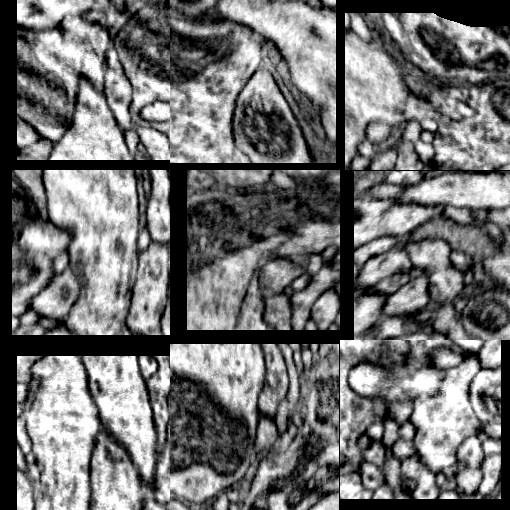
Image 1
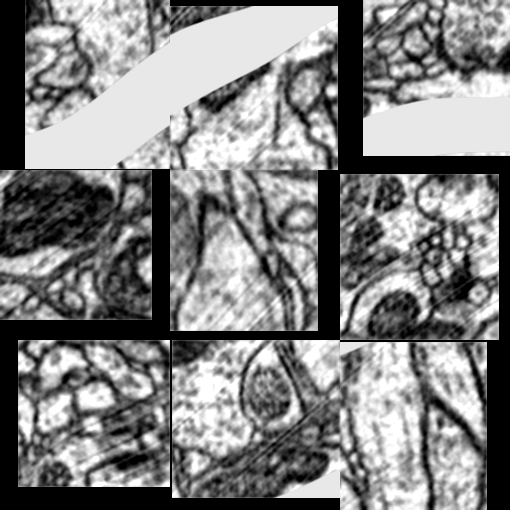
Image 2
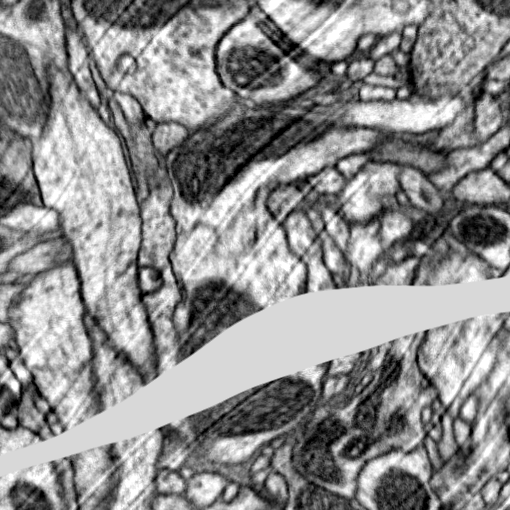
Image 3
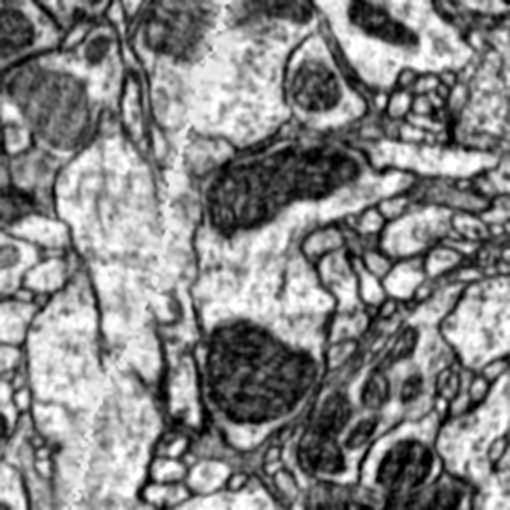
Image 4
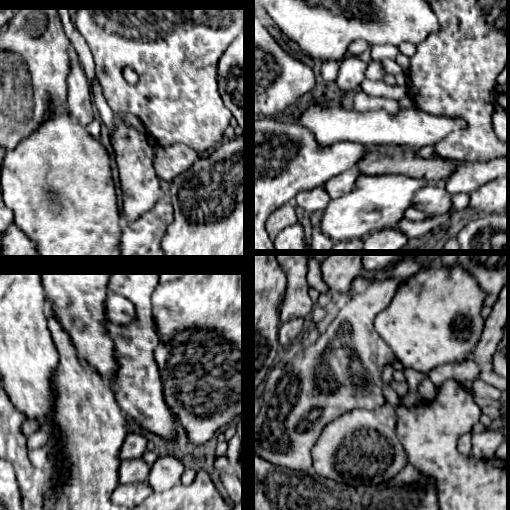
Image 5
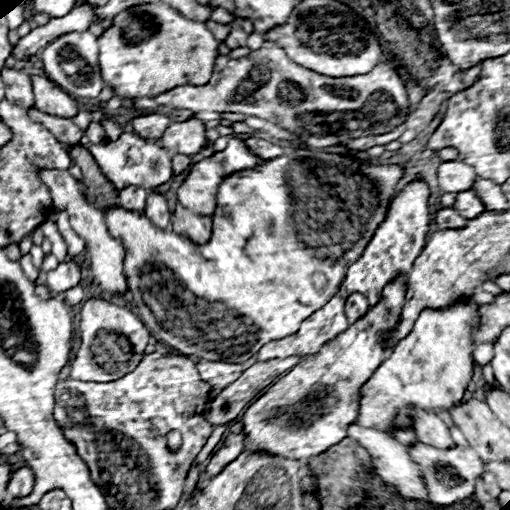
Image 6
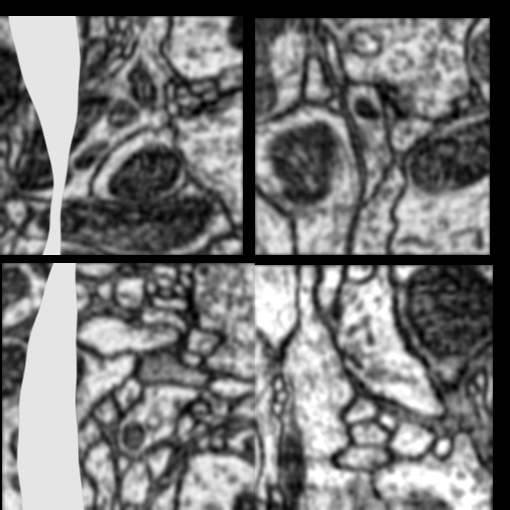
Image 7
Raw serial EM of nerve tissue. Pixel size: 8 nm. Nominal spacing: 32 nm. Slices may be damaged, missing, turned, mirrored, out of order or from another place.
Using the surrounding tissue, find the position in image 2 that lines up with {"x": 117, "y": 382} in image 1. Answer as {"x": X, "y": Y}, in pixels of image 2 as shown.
{"x": 441, "y": 350}

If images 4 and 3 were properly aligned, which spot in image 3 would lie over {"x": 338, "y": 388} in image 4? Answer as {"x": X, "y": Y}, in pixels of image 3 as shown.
{"x": 332, "y": 409}

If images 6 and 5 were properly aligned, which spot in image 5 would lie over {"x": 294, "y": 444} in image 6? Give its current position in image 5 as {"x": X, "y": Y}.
{"x": 25, "y": 160}

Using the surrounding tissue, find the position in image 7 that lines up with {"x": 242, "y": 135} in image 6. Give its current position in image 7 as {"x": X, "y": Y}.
{"x": 110, "y": 46}

